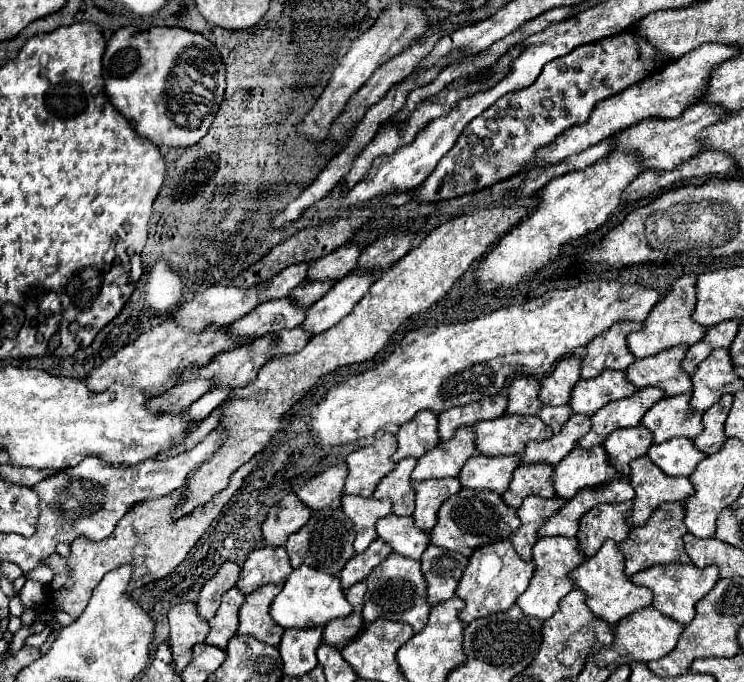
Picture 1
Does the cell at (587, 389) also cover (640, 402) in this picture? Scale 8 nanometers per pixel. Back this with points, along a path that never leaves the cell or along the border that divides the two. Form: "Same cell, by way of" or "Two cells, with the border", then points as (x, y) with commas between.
Two cells, with the border (591, 417), (598, 410), (604, 408), (606, 404), (622, 398), (629, 398), (636, 394), (639, 389)

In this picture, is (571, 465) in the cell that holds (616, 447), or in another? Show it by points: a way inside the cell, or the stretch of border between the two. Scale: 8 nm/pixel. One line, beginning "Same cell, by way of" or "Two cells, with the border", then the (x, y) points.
Two cells, with the border (603, 445), (606, 449), (606, 452), (608, 453), (608, 456), (610, 457), (610, 460), (618, 469), (618, 472), (622, 473), (627, 477)

